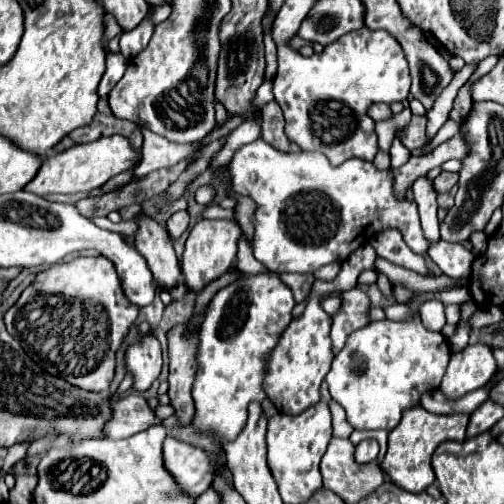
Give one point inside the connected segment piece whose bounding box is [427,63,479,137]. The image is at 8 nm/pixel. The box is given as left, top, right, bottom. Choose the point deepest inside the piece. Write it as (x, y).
(439, 114)

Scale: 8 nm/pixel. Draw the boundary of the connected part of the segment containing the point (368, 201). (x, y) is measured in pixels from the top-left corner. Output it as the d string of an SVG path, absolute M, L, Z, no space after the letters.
M263 139L239 147L227 169L233 191L251 197L257 205L251 245L255 259L269 271L315 273L327 263L347 259L383 227L397 227L415 253L423 253L429 247L419 225L417 205L407 199L395 199L391 191L391 169L379 171L363 159L347 159L347 163L333 167L321 153L283 155Z

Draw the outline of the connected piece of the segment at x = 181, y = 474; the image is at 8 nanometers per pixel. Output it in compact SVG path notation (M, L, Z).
M167 437L163 443L163 461L165 469L185 495L199 497L209 489L213 471L211 461L201 447L193 447Z

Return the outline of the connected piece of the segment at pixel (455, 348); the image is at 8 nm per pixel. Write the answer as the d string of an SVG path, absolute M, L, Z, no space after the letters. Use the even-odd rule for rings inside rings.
M467 315L461 317L461 327L459 327L457 333L449 339L451 353L459 353L459 351L463 351L463 349L469 345L469 327L465 325L465 319L467 319Z

